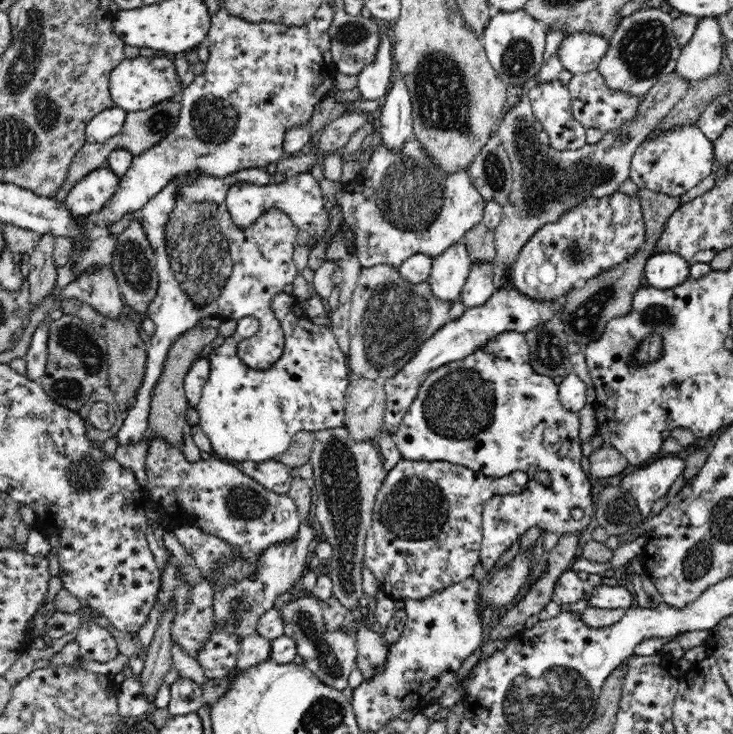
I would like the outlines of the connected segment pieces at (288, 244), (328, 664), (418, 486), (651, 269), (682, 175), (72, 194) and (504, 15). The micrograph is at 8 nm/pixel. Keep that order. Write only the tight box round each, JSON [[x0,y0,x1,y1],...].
[[115,167,300,446],[276,596,358,691],[365,461,528,600],[644,252,690,290],[629,124,714,196],[63,168,118,217],[480,8,547,86]]

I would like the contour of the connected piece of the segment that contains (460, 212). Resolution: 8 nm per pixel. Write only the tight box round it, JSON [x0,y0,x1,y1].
[323,136,485,268]

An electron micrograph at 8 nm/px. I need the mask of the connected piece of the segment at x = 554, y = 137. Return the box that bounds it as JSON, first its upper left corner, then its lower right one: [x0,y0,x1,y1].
[527,77,586,151]

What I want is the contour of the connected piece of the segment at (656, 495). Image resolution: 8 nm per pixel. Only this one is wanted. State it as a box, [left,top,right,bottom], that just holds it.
[620,455,685,518]

